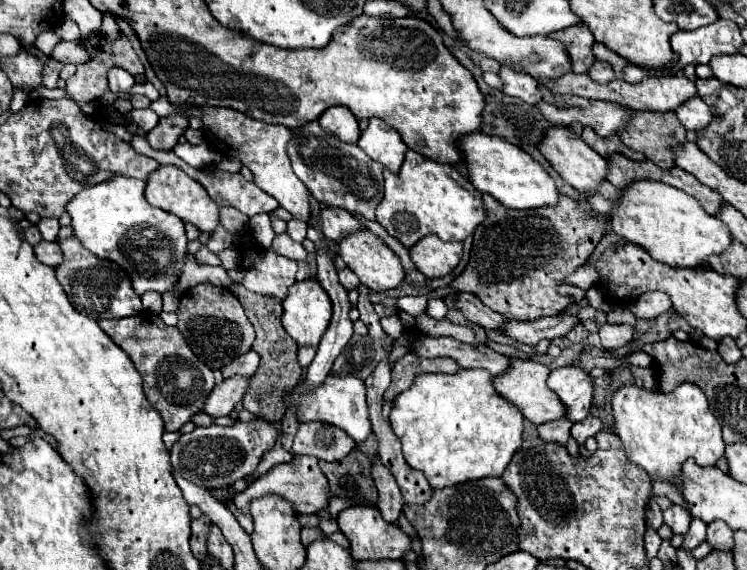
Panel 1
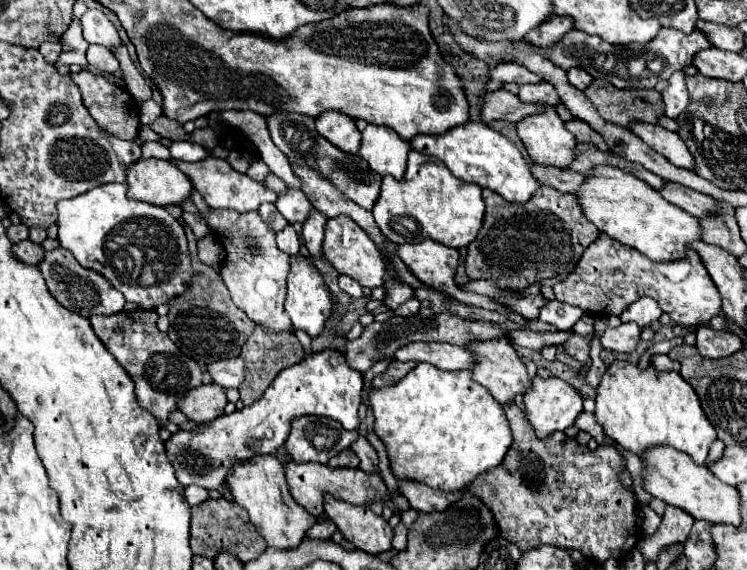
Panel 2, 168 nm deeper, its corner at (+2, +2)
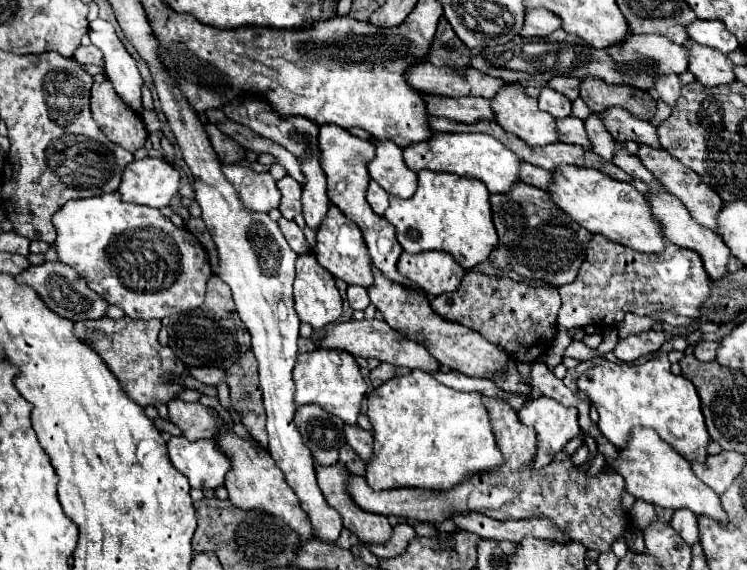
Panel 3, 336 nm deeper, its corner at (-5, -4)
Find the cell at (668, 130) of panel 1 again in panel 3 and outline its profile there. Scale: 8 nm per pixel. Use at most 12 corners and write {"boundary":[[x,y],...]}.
{"boundary":[[584,77],[580,97],[590,111],[622,107],[638,119],[652,119],[650,93]]}

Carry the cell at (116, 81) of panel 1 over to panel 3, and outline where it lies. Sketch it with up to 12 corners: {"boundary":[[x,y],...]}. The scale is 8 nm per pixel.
{"boundary":[[80,45],[74,59],[82,65],[104,65],[98,47]]}

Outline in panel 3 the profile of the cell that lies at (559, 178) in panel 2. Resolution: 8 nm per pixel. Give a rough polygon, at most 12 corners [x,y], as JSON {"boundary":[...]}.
{"boundary":[[522,163],[520,181],[548,189],[552,173]]}

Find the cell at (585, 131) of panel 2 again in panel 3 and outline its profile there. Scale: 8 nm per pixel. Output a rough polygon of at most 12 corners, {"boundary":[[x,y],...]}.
{"boundary":[[576,117],[556,119],[562,143],[590,149],[584,123]]}

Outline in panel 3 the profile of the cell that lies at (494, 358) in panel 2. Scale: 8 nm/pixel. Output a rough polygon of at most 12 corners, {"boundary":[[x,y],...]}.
{"boundary":[[374,271],[384,321],[438,363],[492,377],[510,357],[480,333],[438,317],[428,299]]}

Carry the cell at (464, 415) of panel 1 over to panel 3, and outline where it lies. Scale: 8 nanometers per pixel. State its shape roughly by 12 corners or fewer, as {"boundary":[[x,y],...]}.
{"boundary":[[426,371],[368,395],[374,491],[502,463],[482,395]]}

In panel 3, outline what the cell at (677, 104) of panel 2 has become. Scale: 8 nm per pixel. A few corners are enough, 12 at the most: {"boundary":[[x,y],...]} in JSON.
{"boundary":[[678,75],[658,77],[654,89],[674,105],[680,97]]}

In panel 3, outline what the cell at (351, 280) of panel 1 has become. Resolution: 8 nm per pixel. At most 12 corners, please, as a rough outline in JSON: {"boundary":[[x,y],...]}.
{"boundary":[[348,287],[348,303],[352,309],[364,311],[370,297],[364,287]]}

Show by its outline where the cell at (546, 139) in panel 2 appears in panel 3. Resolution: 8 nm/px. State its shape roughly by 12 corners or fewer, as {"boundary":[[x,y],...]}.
{"boundary":[[520,83],[490,99],[496,123],[528,145],[558,141],[556,119]]}

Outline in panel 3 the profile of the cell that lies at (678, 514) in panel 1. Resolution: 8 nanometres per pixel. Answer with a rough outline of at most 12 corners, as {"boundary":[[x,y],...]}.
{"boundary":[[688,509],[672,515],[670,525],[694,545],[698,541],[698,519]]}

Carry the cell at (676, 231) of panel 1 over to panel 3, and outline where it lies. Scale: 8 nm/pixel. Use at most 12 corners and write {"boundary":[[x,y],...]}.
{"boundary":[[554,169],[548,197],[590,233],[662,253],[642,193],[598,169]]}

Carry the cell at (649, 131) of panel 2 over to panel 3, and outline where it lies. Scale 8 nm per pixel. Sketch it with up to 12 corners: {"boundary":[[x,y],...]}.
{"boundary":[[610,107],[598,117],[616,141],[660,149],[656,127],[626,109]]}

